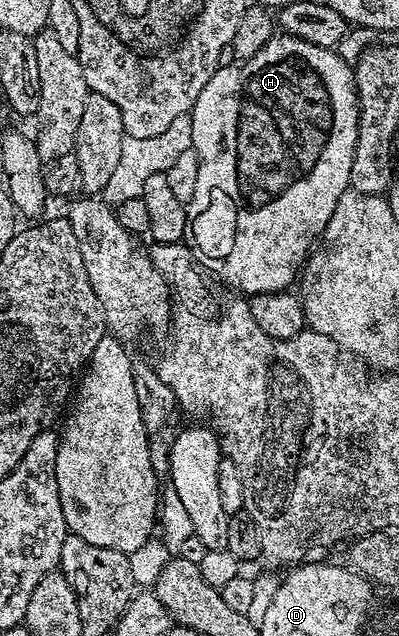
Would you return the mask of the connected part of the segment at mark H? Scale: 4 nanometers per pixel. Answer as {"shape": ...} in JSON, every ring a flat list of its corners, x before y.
{"shape":[[285,32,275,33,273,38,270,38,264,48,260,48,260,52,256,52,256,56,239,61,233,66,219,66,218,70,212,76,212,80,208,80,208,84,204,84,204,88,200,92,200,96,196,96,196,104,192,107,189,113,192,120,192,149,196,152,196,156,200,160,200,177,196,180,198,187,196,188,196,196,192,196,192,200,185,203,186,208,186,225,188,227,189,241,194,241,194,246,200,253,206,257,207,271,215,270,218,273,218,278,222,281,223,287,229,288,231,291,237,292,242,296,253,296,255,294,277,294,285,291,287,288,295,285,296,279,299,277,300,271,318,239,322,237,322,230,328,224,328,220,332,216,332,208,336,208,336,204,340,200,340,196,345,190,351,189,350,177,352,176,352,160,356,152,356,140,358,139,358,90,354,87,354,72,351,63,344,61,338,55,337,49,328,47,318,47,314,43,309,43,308,40,300,39,296,35]]}

